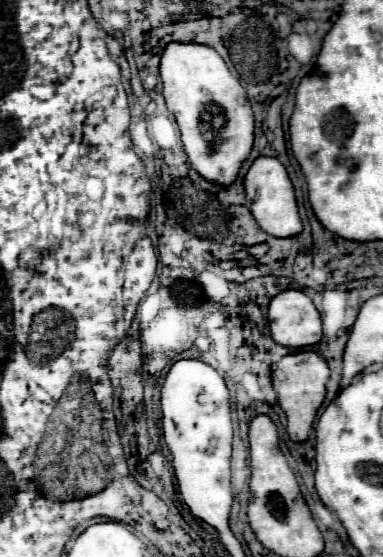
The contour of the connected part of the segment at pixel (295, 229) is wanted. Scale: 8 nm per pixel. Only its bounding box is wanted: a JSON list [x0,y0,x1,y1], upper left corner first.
[244,157,302,237]

